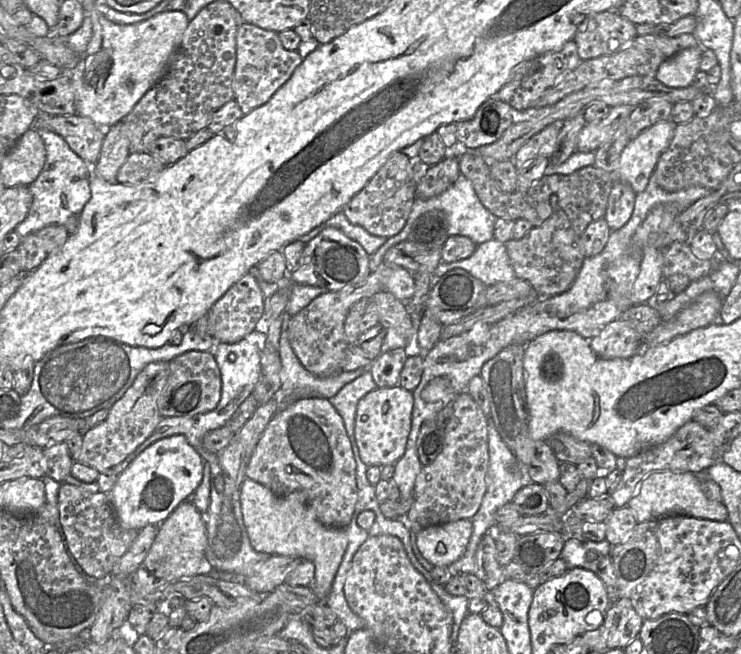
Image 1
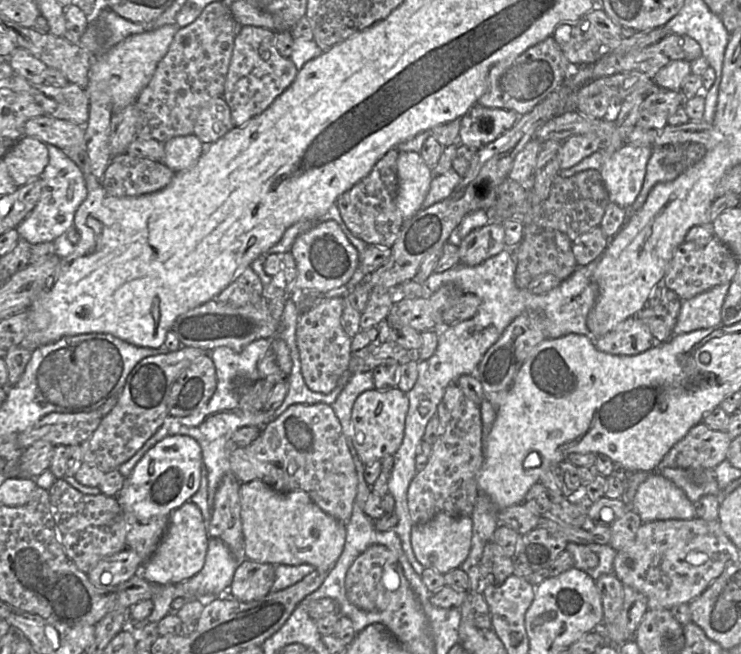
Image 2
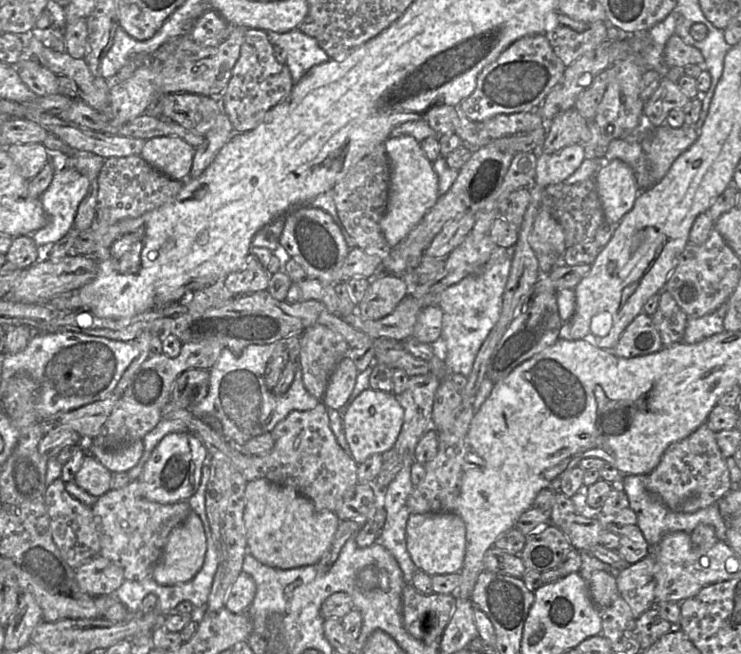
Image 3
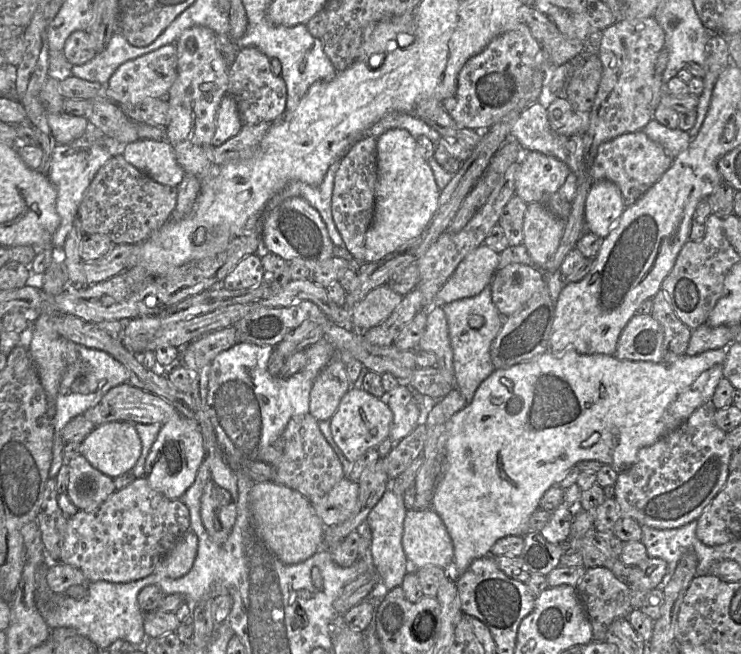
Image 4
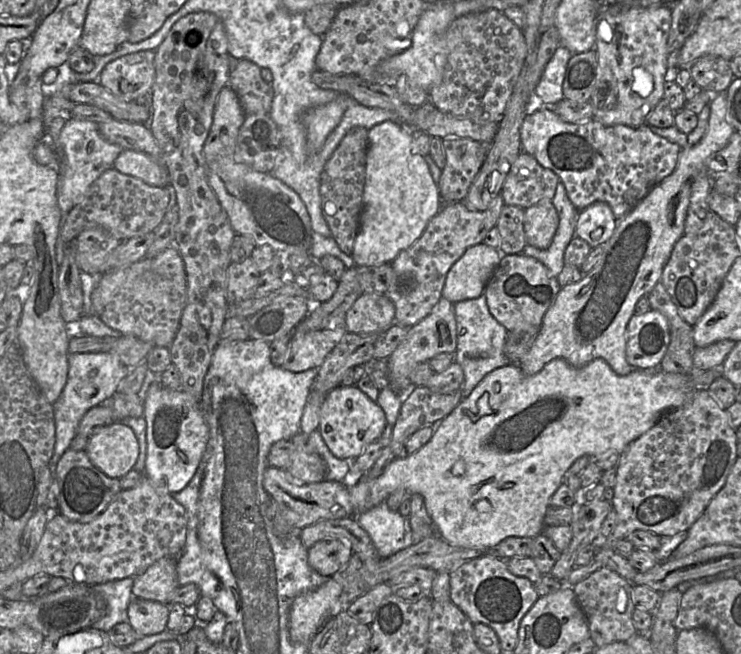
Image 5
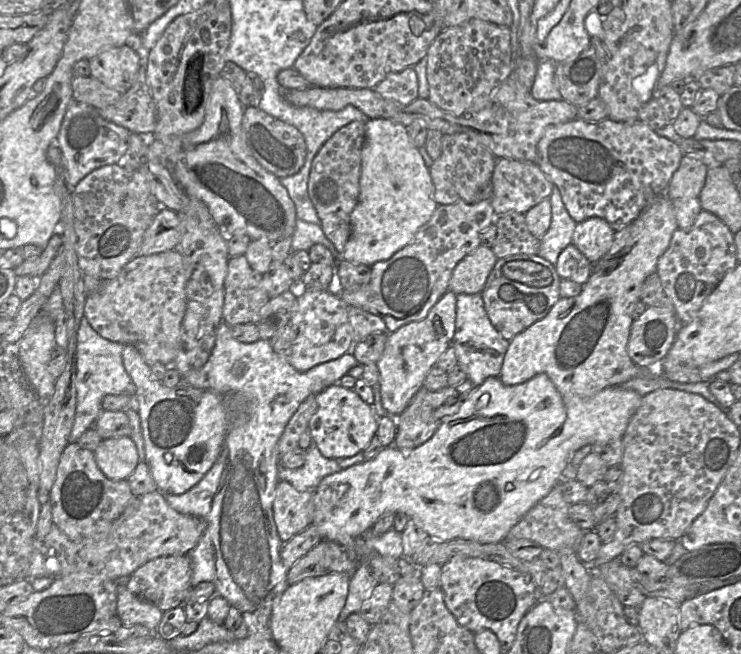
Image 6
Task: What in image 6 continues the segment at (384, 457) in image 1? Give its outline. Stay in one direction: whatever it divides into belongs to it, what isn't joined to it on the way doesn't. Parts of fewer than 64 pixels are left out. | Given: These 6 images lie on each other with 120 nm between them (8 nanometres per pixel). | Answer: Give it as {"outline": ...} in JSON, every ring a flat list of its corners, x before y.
{"outline":[[335,383,316,395,317,410,308,423,308,431,323,456,342,459,363,452,376,435,379,417,373,406,364,402,353,390]]}

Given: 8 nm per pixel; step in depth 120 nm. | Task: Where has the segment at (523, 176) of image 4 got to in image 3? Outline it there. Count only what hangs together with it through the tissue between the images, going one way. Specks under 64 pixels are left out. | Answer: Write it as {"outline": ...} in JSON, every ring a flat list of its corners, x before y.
{"outline":[[572,144,558,152,538,152,533,187,544,189,552,184,564,182,587,157,583,144]]}

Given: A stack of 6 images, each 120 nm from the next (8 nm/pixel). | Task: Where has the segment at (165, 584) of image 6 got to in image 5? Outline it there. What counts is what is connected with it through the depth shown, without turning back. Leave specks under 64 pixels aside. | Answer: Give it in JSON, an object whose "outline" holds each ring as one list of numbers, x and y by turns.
{"outline":[[167,556,155,561,147,570,134,578,133,597,171,604,179,588,177,577,178,557]]}

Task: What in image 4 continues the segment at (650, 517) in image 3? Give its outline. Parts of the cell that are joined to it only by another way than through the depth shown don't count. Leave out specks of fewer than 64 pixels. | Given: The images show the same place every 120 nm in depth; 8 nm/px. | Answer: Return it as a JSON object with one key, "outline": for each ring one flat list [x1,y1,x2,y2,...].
{"outline":[[697,520,674,529,656,529,641,525,642,542,648,557,660,558,667,562,670,575,674,572,681,555,692,547,696,535]]}

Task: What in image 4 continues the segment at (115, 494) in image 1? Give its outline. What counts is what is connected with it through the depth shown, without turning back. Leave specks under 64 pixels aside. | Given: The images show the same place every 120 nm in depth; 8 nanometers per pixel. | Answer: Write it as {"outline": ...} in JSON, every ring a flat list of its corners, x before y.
{"outline":[[176,415,162,424,145,461,144,477,154,491,177,500,193,484,204,458,204,444,196,420]]}

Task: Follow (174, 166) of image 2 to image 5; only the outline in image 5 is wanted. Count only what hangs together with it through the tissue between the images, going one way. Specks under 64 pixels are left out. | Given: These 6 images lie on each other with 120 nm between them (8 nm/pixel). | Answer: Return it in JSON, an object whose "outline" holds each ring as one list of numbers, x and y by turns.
{"outline":[[124,149,112,167,150,186,158,188,169,186,169,174,163,164,143,152]]}

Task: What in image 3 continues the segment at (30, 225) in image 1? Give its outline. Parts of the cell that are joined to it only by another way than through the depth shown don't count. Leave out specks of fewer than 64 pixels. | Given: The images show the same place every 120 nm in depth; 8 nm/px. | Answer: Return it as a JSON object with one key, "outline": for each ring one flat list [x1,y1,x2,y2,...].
{"outline":[[59,151,49,152,49,160,54,174,50,185,40,197,47,224,31,235,38,247,56,243,70,230,80,202,86,196,91,182,97,178,105,162,103,157,88,151,78,151,73,155,66,155]]}

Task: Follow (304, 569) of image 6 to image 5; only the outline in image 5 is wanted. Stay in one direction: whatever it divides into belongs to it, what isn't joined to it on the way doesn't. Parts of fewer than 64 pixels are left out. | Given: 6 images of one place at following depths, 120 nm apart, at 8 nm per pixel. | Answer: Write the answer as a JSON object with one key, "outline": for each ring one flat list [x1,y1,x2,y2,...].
{"outline":[[320,540,308,549,308,563,320,575,331,577,348,564,352,555,353,550,348,542]]}

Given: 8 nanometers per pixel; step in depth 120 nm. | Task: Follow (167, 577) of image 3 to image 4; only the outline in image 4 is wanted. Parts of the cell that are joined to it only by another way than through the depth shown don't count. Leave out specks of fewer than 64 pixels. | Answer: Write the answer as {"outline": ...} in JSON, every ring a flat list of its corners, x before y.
{"outline":[[189,530,164,556,153,573,177,579,192,568,198,549,198,537]]}

